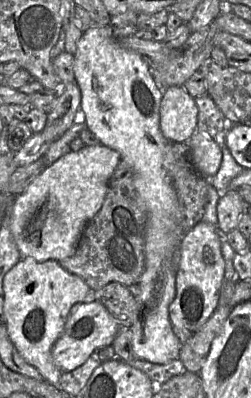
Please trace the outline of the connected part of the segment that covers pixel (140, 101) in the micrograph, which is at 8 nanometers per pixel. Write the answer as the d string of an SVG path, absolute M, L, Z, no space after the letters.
M111 24L109 26L92 25L83 32L74 53L73 71L75 82L81 90L80 110L85 114L87 127L101 141L102 145L116 150L121 159L130 165L136 192L145 206L145 270L138 283L140 294L135 297L133 322L130 327L133 333L132 346L134 354L139 359L156 364L166 364L179 359L183 345L171 324L169 307L176 296L178 249L184 235L178 196L164 167L165 147L167 143L174 142L169 142L160 130L160 104L163 88L156 83L149 63L138 53L124 48L114 37Z

